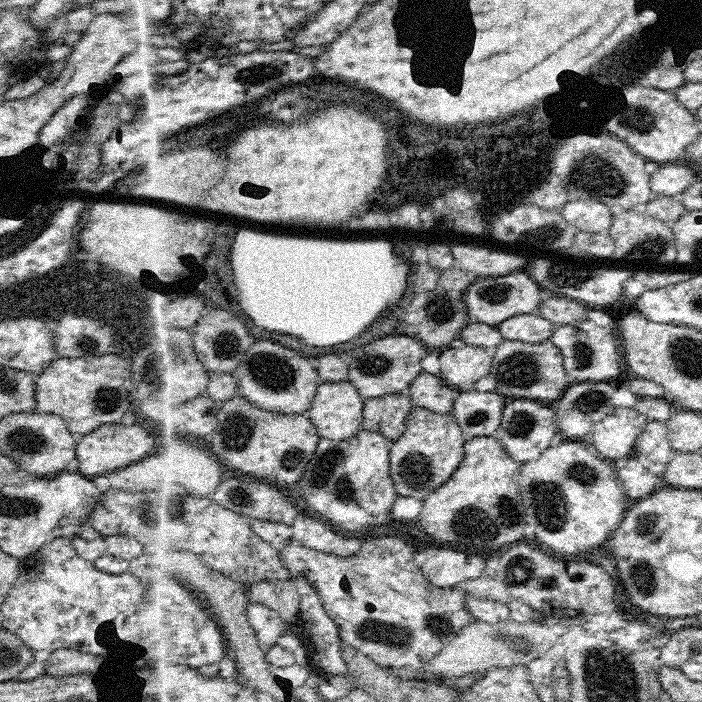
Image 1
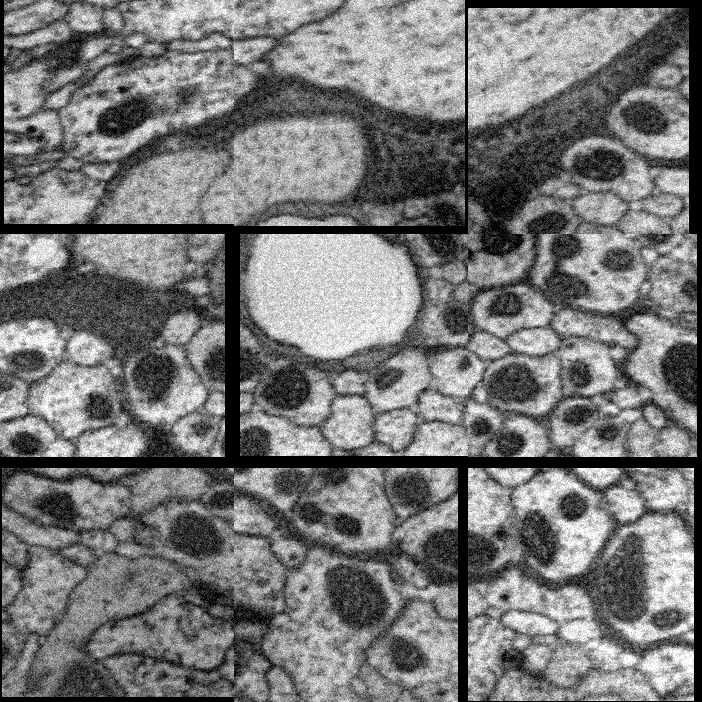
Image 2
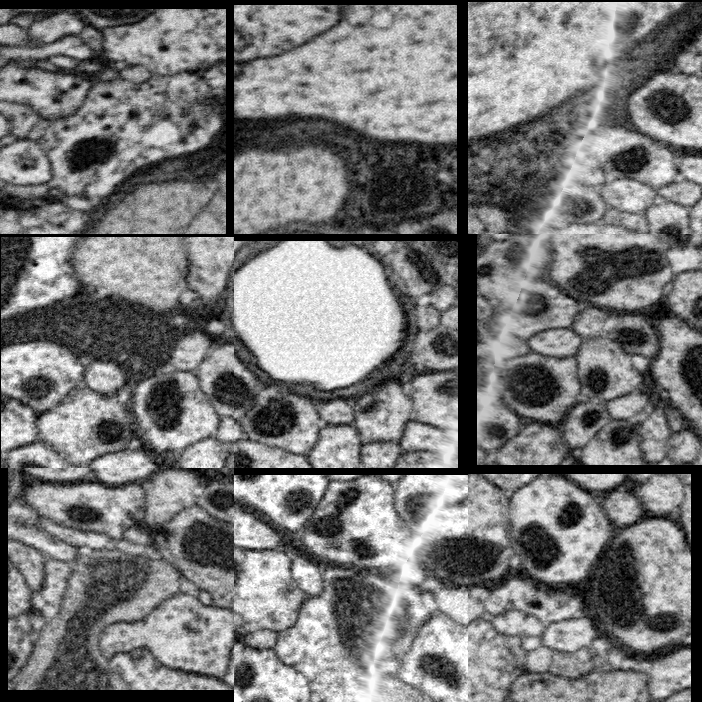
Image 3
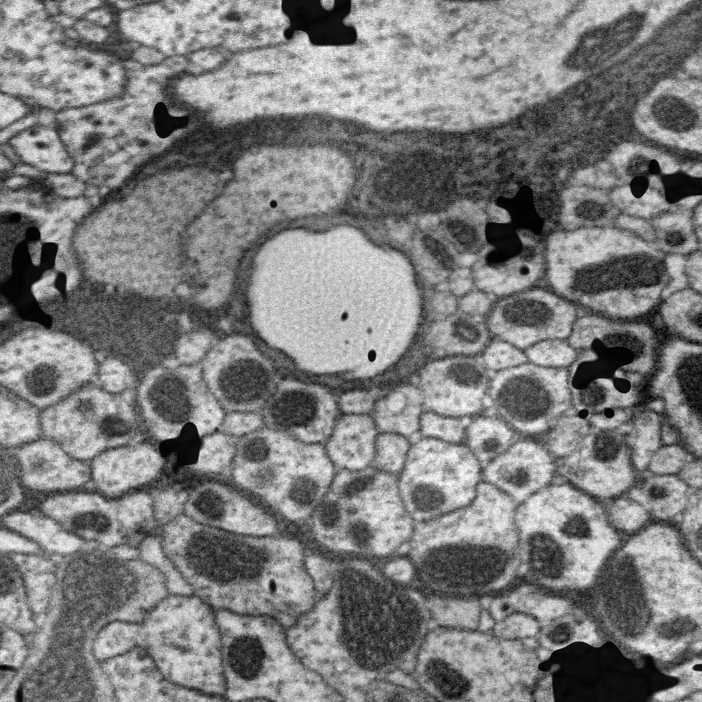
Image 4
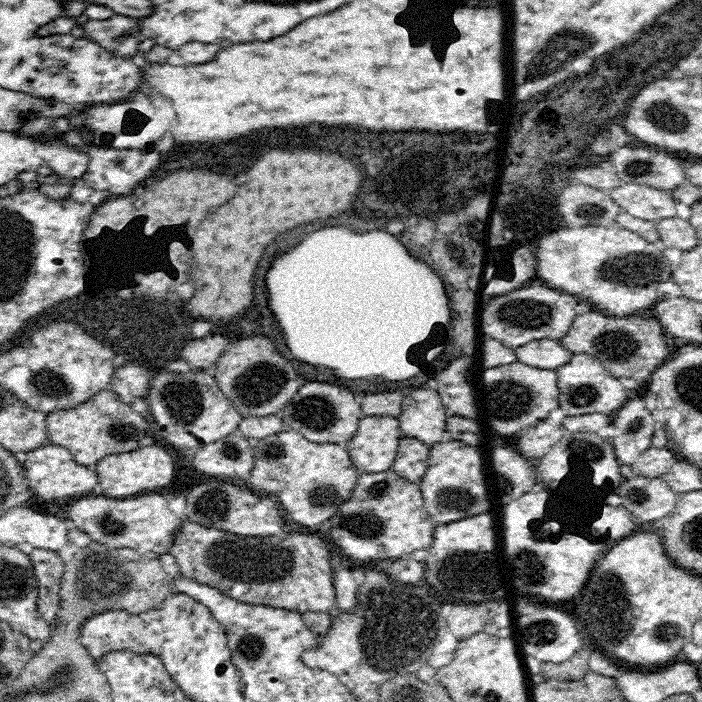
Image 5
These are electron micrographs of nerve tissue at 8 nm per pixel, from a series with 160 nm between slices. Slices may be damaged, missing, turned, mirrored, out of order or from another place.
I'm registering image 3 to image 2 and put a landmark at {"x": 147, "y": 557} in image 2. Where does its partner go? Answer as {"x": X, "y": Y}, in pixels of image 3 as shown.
{"x": 152, "y": 558}

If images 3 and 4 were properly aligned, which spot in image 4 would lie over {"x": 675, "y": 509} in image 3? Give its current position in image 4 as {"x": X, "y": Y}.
{"x": 684, "y": 510}

